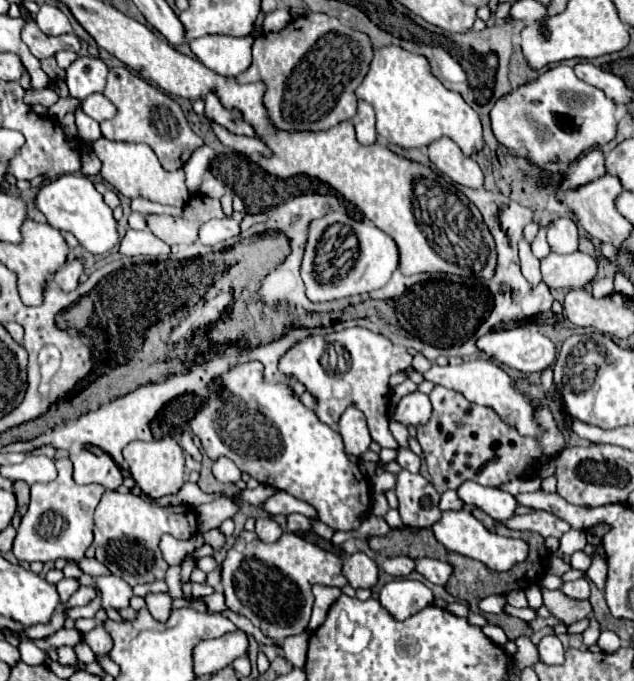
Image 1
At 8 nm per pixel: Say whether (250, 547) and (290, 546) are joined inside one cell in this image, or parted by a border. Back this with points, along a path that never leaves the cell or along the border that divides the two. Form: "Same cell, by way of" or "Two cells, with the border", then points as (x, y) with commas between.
Same cell, by way of (270, 553)

